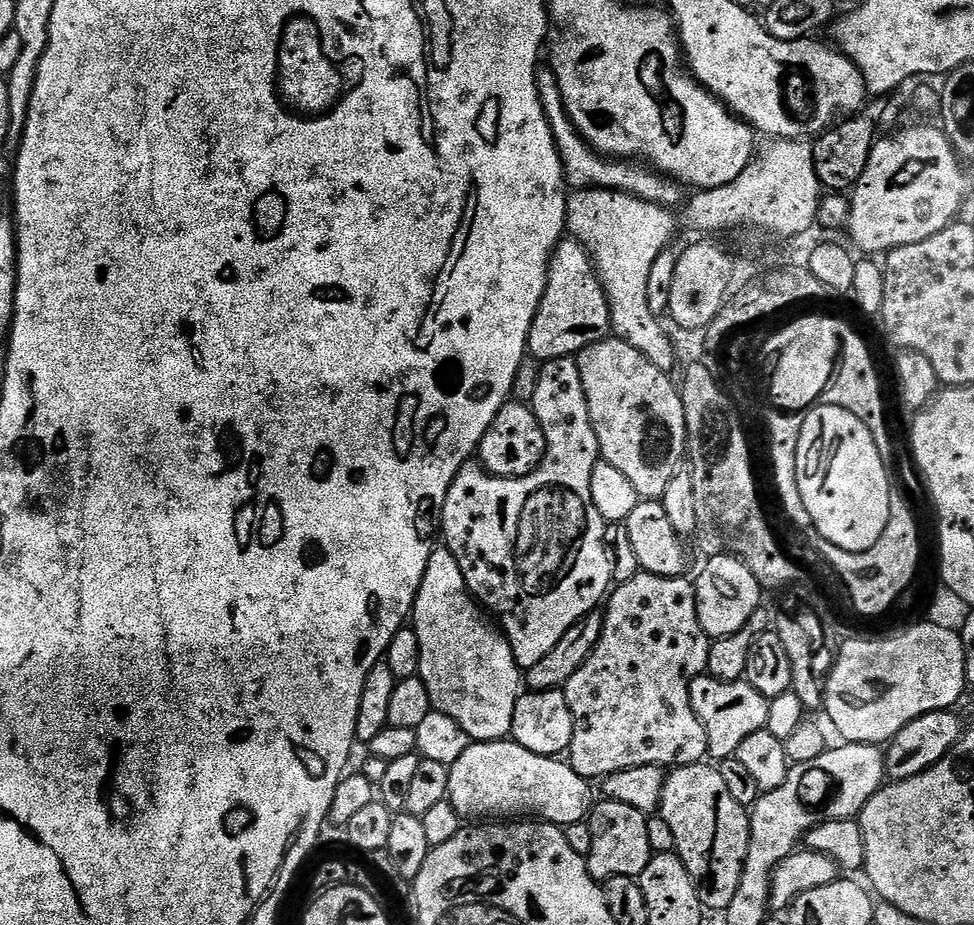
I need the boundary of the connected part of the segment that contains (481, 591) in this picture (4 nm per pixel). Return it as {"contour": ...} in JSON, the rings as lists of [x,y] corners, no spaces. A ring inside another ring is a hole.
{"contour":[[[563,356],[557,360],[546,360],[541,363],[538,390],[534,390],[534,398],[530,407],[532,413],[539,418],[542,434],[546,438],[546,450],[542,462],[530,474],[511,478],[490,476],[476,462],[464,464],[458,470],[454,482],[446,494],[446,502],[444,509],[440,512],[440,523],[438,525],[442,536],[444,532],[443,547],[448,548],[450,554],[454,554],[454,559],[458,562],[458,570],[462,570],[462,578],[466,578],[466,586],[469,592],[491,613],[500,631],[510,642],[510,650],[514,650],[516,665],[521,670],[527,670],[530,666],[542,662],[542,658],[546,658],[546,654],[550,654],[550,650],[554,650],[554,646],[558,646],[562,634],[566,634],[566,630],[570,630],[570,626],[574,626],[574,622],[581,620],[587,612],[593,611],[599,605],[596,603],[600,599],[601,603],[609,595],[614,584],[610,553],[604,544],[606,522],[602,518],[602,514],[598,514],[598,506],[594,506],[594,498],[590,498],[590,474],[594,474],[594,466],[602,457],[598,438],[594,434],[594,426],[590,422],[590,410],[586,402],[586,390],[582,386],[582,374],[578,370],[573,357]]]}

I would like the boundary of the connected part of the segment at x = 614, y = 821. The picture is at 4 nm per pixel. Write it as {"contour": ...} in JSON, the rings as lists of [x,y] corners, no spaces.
{"contour":[[[601,799],[599,803],[591,809],[586,820],[590,826],[590,834],[593,835],[593,841],[590,842],[590,854],[586,858],[588,873],[597,882],[619,876],[639,878],[654,855],[650,838],[646,835],[648,816],[634,810],[634,806],[626,806],[622,802]]]}

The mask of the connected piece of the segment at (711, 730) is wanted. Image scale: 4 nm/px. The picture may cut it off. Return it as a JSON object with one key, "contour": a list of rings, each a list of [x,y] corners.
{"contour":[[[707,674],[696,676],[690,682],[690,702],[698,722],[706,730],[708,756],[716,762],[733,759],[745,738],[768,727],[769,701],[745,679],[722,682]]]}

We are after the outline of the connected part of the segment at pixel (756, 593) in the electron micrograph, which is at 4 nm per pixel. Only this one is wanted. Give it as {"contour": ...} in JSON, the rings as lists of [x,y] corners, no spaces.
{"contour":[[[708,556],[705,561],[700,577],[694,580],[696,609],[702,630],[709,638],[717,640],[735,634],[737,630],[742,630],[742,626],[746,626],[746,622],[750,622],[750,614],[761,607],[762,589],[758,578],[754,578],[754,574],[737,556]]]}

